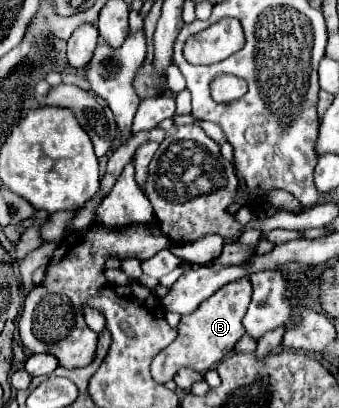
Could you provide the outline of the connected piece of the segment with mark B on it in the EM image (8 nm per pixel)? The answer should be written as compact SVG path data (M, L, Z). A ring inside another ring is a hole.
M240 278L222 286L216 294L204 300L194 312L184 314L178 324L178 338L164 350L160 350L152 360L152 378L160 384L166 384L174 378L174 374L182 366L190 366L200 374L208 372L214 364L218 364L224 356L232 354L236 342L244 336L244 312L250 304L252 284L248 278Z

